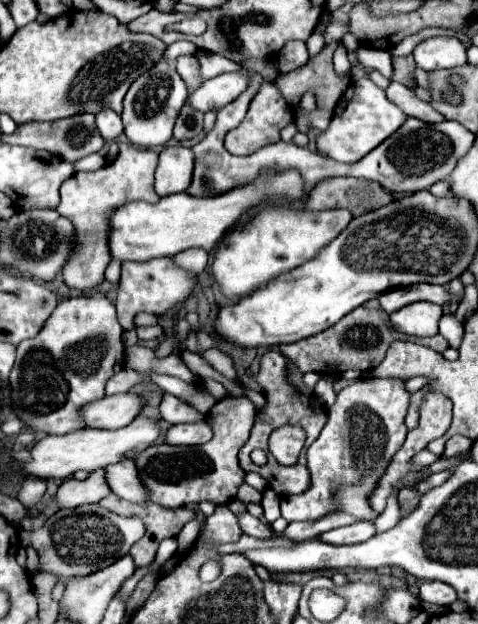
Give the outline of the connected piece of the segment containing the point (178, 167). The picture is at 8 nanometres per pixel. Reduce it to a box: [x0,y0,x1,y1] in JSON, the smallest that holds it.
[156,146,194,196]

